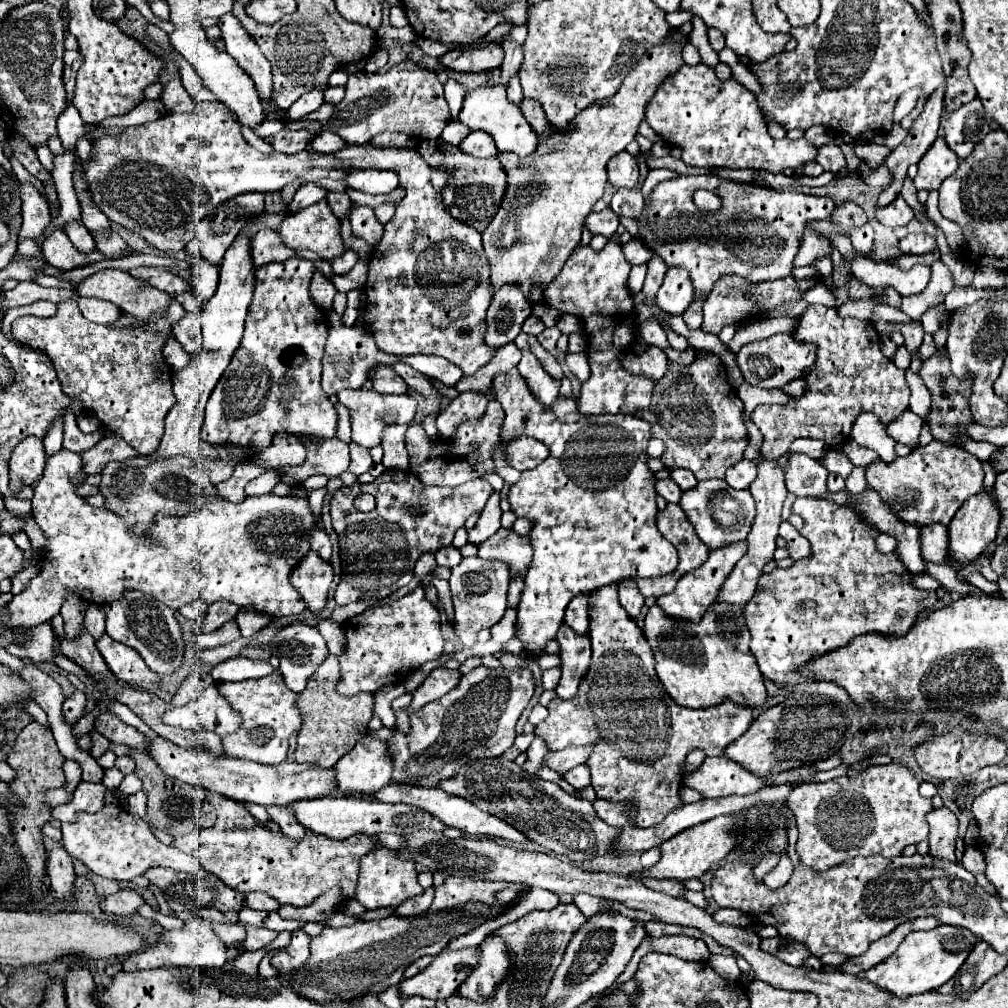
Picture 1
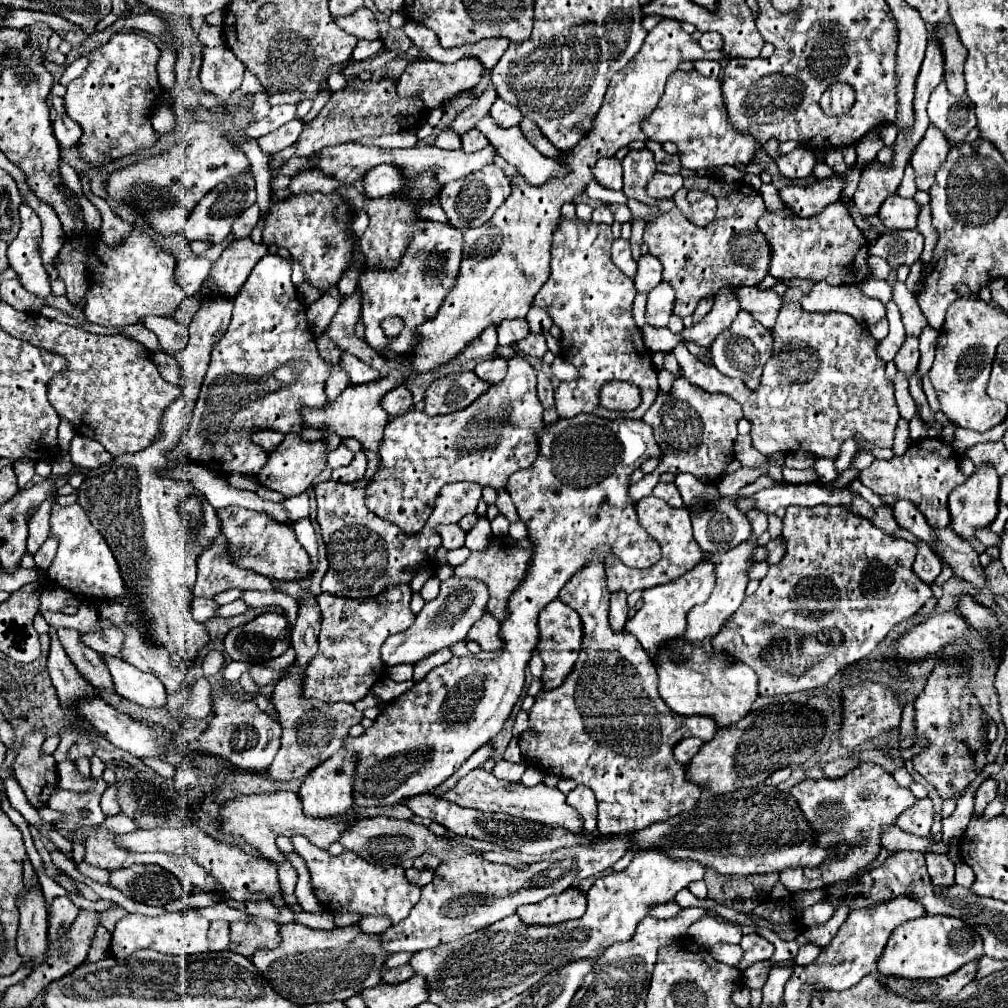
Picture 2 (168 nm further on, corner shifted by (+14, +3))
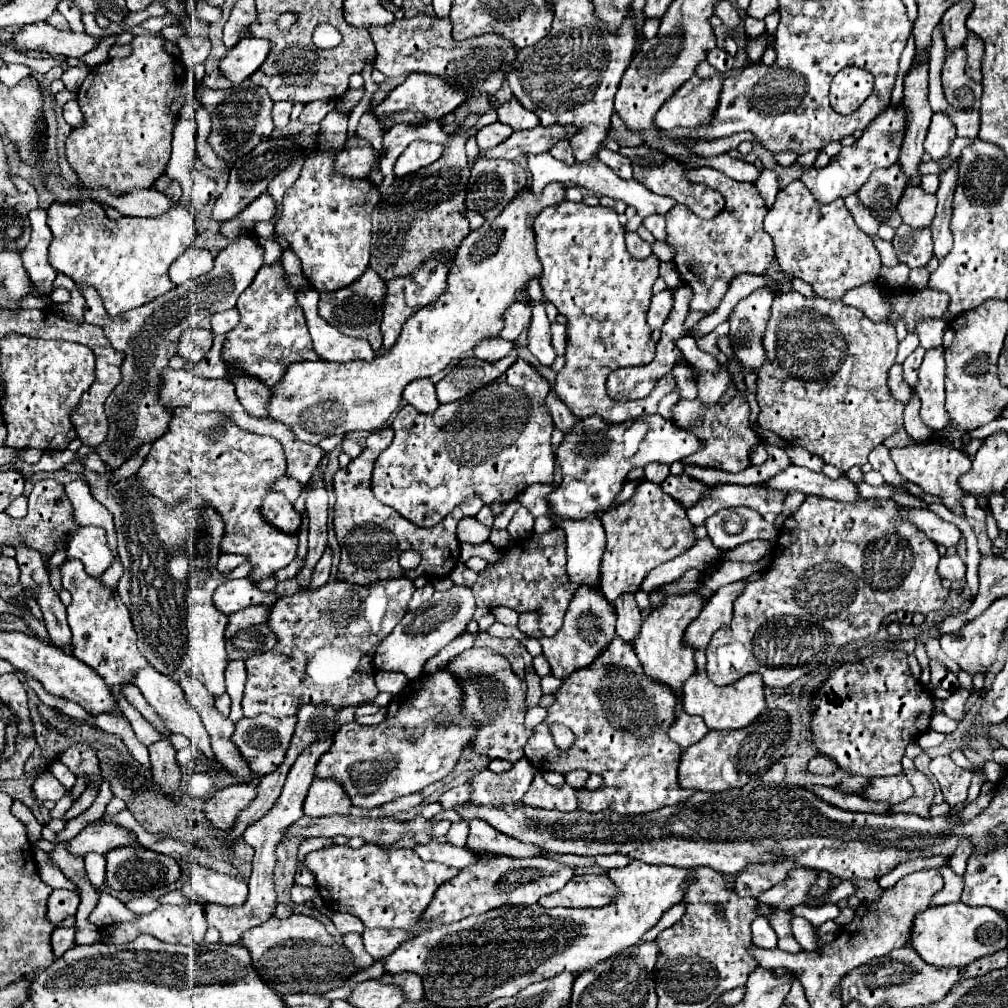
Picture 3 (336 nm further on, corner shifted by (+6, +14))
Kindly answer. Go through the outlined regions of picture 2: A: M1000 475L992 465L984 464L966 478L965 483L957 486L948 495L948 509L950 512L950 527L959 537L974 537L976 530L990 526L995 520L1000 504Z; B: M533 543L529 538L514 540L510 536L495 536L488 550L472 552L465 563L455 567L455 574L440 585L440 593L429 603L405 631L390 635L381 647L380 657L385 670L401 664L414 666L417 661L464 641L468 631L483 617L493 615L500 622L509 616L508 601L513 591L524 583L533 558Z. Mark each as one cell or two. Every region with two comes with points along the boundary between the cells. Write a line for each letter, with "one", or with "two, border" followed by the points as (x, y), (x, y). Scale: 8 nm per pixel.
A: one
B: two, border (455, 573), (459, 578), (477, 579), (485, 586), (488, 597), (484, 604), (485, 613)

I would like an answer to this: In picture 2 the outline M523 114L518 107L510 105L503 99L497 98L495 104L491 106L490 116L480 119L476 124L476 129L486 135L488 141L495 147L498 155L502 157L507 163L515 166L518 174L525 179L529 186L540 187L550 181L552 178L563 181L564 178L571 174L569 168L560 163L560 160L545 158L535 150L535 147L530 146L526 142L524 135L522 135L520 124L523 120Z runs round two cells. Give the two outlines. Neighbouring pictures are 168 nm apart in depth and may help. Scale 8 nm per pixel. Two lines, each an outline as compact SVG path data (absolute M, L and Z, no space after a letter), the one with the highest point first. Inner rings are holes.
M497 98L495 104L491 106L490 117L493 118L495 125L504 128L520 126L521 120L524 118L518 107L514 107L500 98Z
M488 116L477 122L476 129L481 131L483 135L486 135L488 141L492 147L496 148L500 157L512 166L515 166L515 169L519 172L518 174L525 179L525 182L529 186L544 186L544 184L552 178L563 181L564 178L571 174L569 168L561 164L560 160L545 158L545 156L535 150L535 147L530 146L530 144L526 142L524 135L522 135L520 126L508 128L498 127L498 125L495 125L493 118Z

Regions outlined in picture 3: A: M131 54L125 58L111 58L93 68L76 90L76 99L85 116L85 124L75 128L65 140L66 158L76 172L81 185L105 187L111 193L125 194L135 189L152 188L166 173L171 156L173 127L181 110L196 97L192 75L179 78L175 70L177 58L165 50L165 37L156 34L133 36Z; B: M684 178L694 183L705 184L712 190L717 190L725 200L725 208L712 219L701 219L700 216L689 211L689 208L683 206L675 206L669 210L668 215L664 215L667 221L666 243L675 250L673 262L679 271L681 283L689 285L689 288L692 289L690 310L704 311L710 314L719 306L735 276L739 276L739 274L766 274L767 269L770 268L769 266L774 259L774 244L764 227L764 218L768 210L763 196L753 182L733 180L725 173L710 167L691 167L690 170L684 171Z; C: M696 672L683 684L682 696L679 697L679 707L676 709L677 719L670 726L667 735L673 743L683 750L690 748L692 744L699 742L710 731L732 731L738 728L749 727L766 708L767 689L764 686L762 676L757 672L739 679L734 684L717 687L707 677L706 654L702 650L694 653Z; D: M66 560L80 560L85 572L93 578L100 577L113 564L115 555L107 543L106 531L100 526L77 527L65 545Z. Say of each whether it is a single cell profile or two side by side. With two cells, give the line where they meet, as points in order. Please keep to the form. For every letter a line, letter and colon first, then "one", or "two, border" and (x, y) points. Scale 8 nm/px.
A: one
B: one
C: two, border (679, 706), (688, 713), (699, 716), (709, 731)
D: one

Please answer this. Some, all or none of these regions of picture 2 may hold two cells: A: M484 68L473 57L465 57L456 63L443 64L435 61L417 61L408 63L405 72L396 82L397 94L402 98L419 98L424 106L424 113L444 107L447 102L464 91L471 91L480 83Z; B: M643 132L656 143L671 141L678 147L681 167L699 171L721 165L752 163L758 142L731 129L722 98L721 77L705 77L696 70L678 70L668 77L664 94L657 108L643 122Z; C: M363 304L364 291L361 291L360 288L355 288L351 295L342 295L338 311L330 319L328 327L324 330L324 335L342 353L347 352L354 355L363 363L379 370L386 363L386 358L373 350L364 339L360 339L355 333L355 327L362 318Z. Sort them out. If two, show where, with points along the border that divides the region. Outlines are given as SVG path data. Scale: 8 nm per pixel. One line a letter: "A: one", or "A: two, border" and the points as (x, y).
A: one
B: one
C: one

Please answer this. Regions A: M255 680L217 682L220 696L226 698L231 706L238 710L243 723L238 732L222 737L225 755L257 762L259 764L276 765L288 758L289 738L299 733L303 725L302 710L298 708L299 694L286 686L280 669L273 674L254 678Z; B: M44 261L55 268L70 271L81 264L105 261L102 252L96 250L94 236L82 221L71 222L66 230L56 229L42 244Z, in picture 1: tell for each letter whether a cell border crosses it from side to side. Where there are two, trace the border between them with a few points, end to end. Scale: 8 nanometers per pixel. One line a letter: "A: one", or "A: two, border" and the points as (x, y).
A: one
B: two, border (63, 231), (72, 245), (81, 252), (89, 253), (95, 248)

